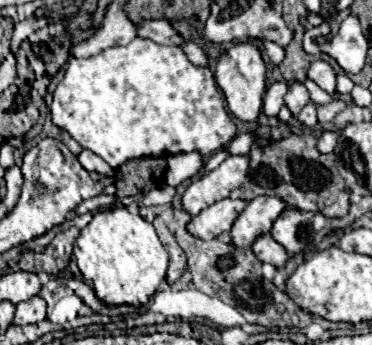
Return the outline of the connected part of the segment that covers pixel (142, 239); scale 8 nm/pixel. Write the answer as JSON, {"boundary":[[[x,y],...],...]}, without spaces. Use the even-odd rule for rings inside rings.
{"boundary":[[[110,208],[94,214],[74,242],[74,258],[84,280],[94,286],[96,296],[106,304],[146,304],[168,268],[168,252],[158,240],[154,226],[126,208]]]}

